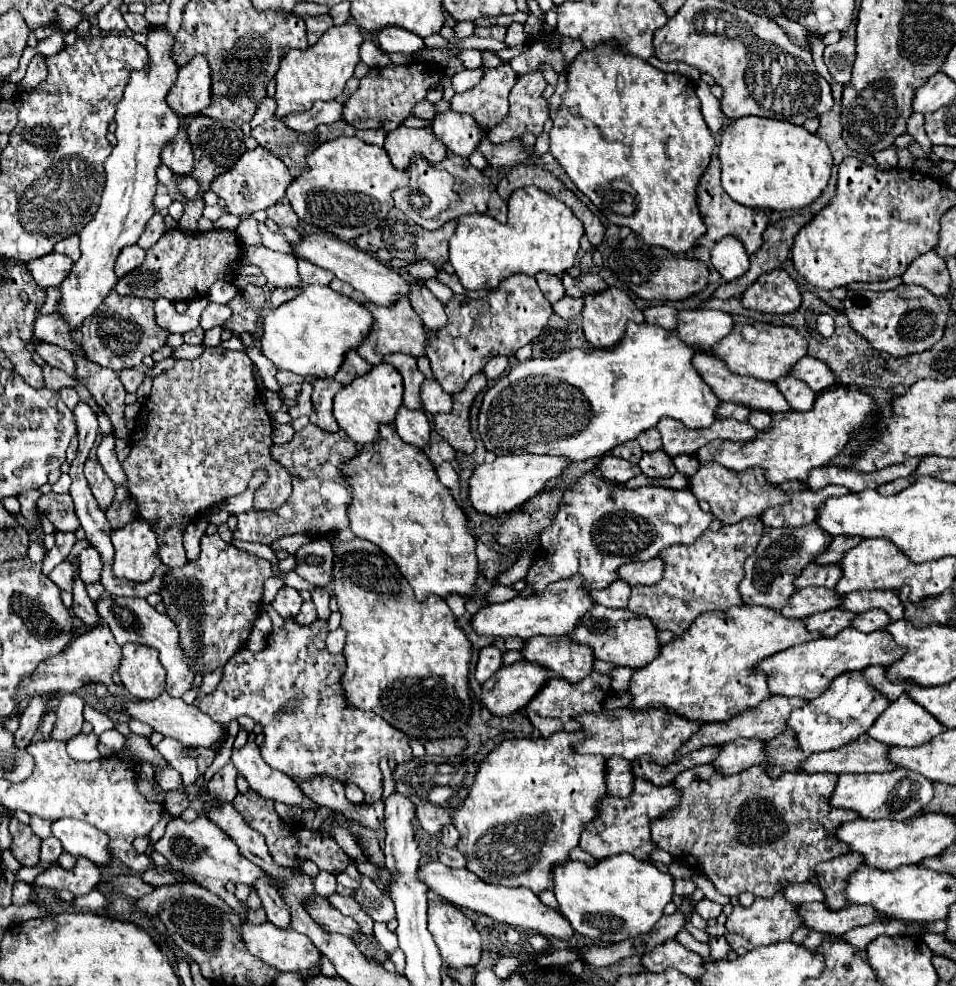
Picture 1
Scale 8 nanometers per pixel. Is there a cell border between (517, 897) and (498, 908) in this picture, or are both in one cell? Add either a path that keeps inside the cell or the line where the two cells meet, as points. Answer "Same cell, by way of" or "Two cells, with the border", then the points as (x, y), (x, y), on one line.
Same cell, by way of (507, 901)

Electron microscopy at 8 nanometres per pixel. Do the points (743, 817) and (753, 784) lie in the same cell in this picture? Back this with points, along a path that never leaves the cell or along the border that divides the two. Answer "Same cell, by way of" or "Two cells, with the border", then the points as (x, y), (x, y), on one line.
Same cell, by way of (750, 801)

